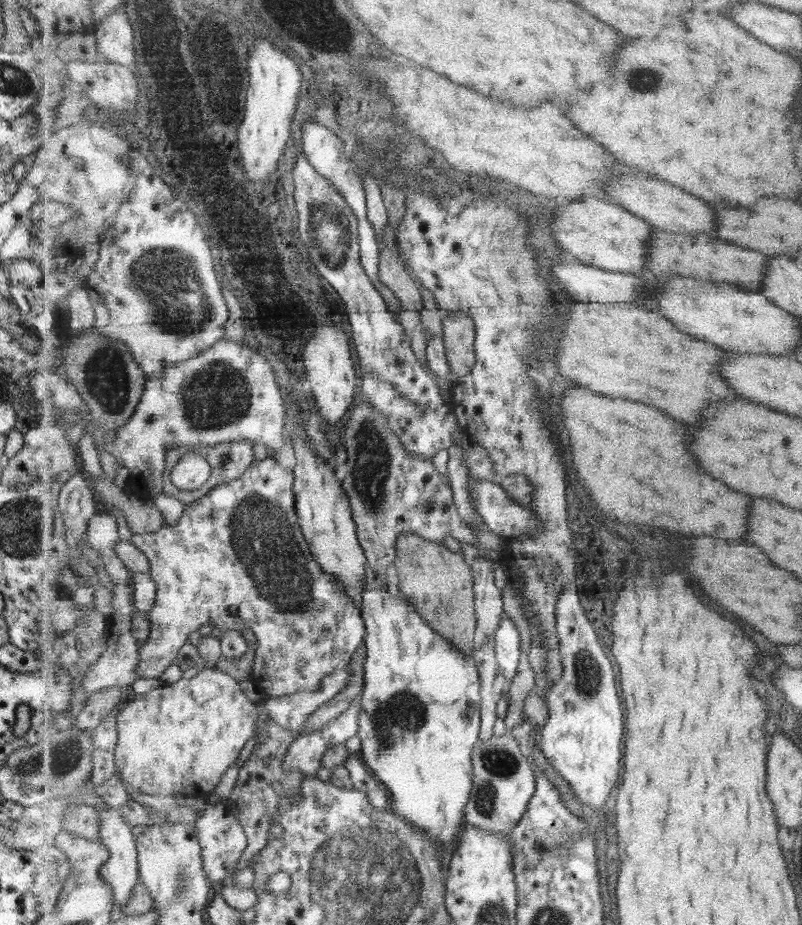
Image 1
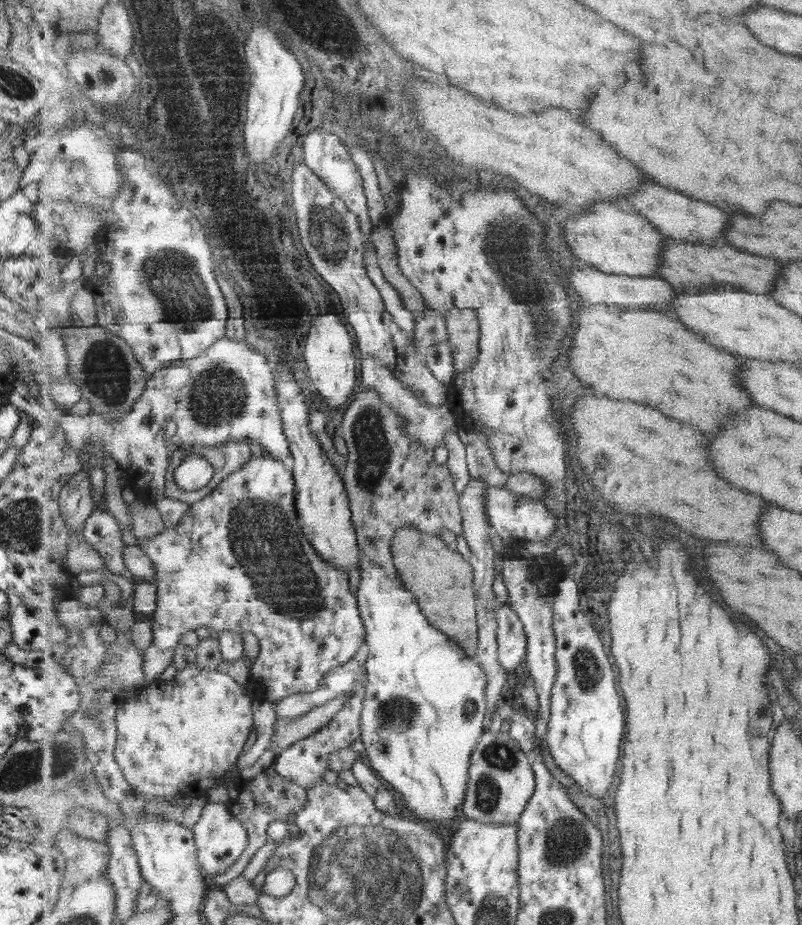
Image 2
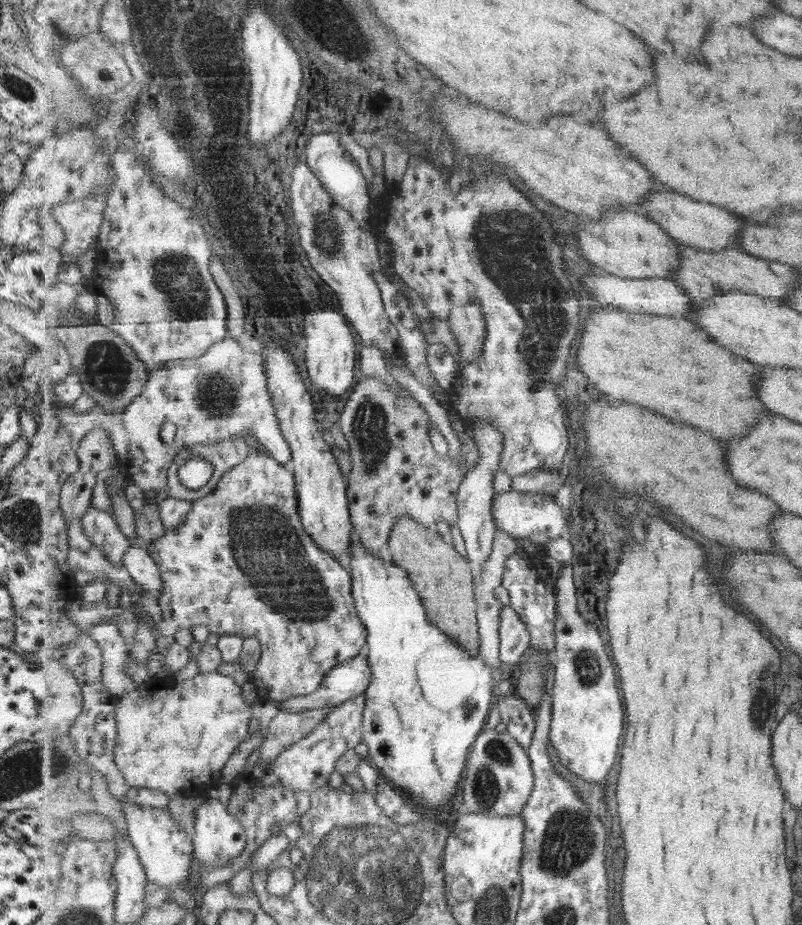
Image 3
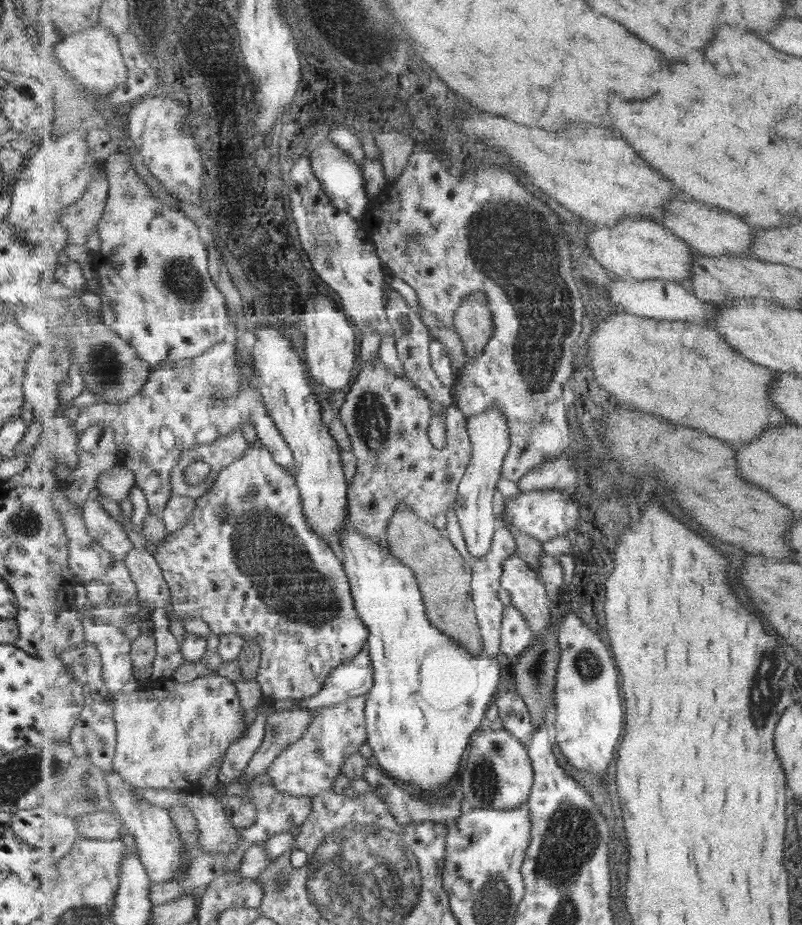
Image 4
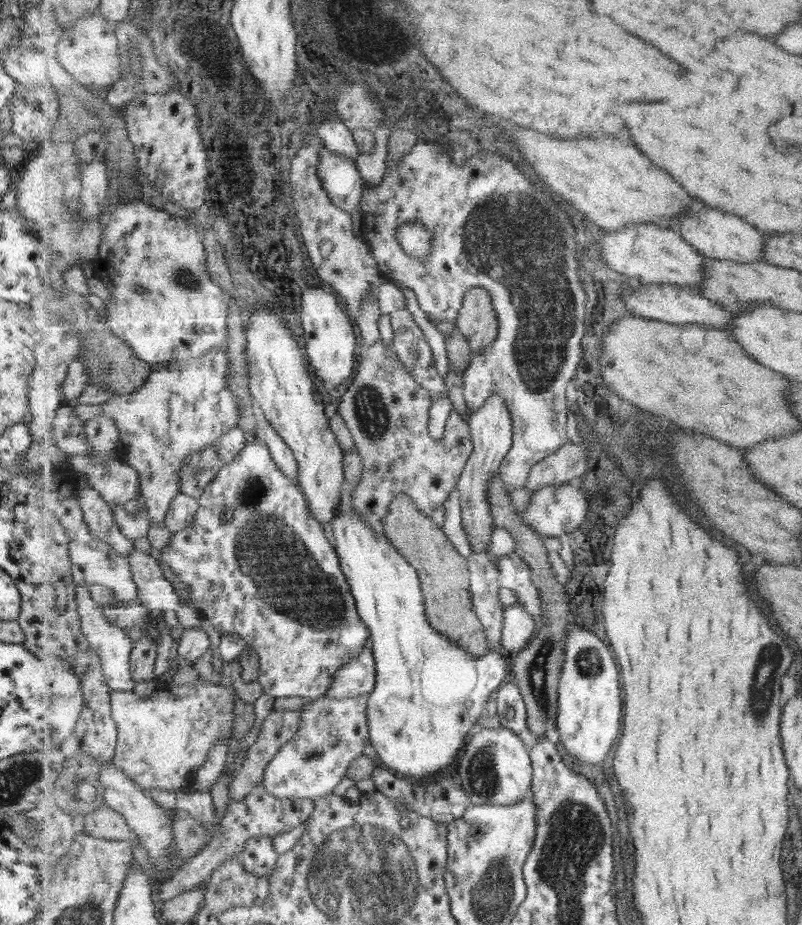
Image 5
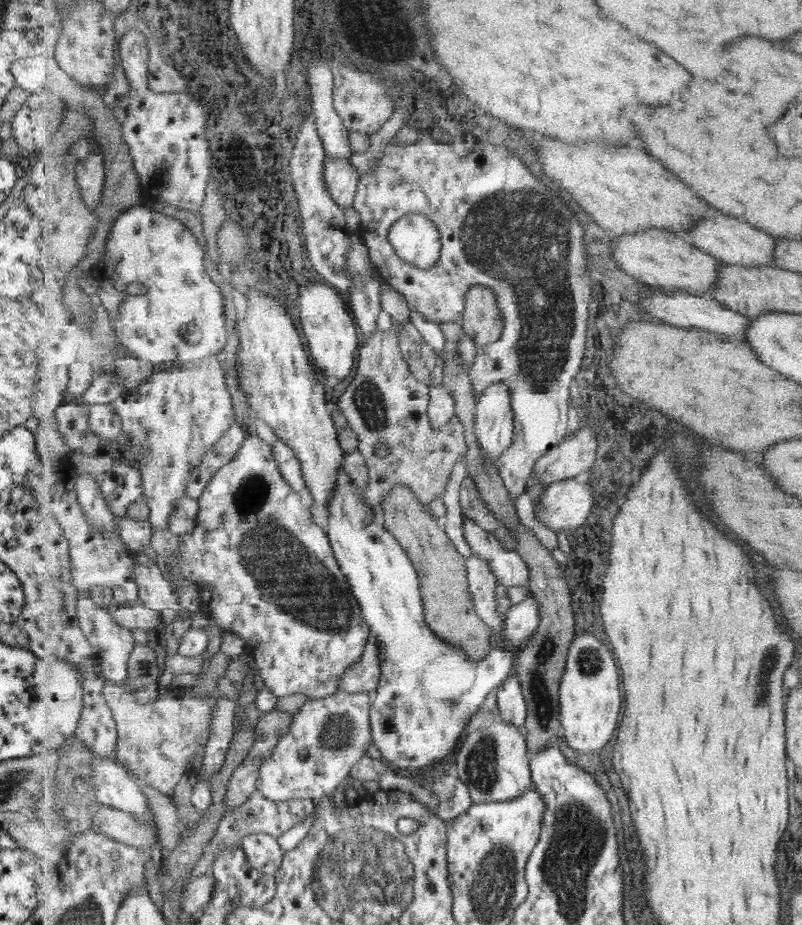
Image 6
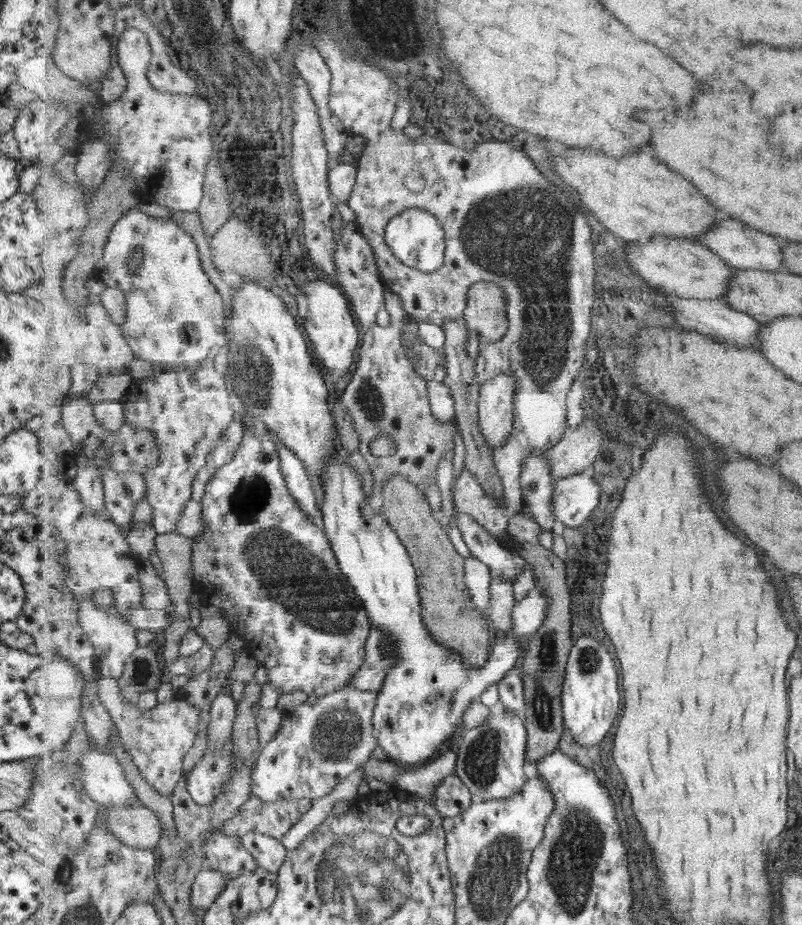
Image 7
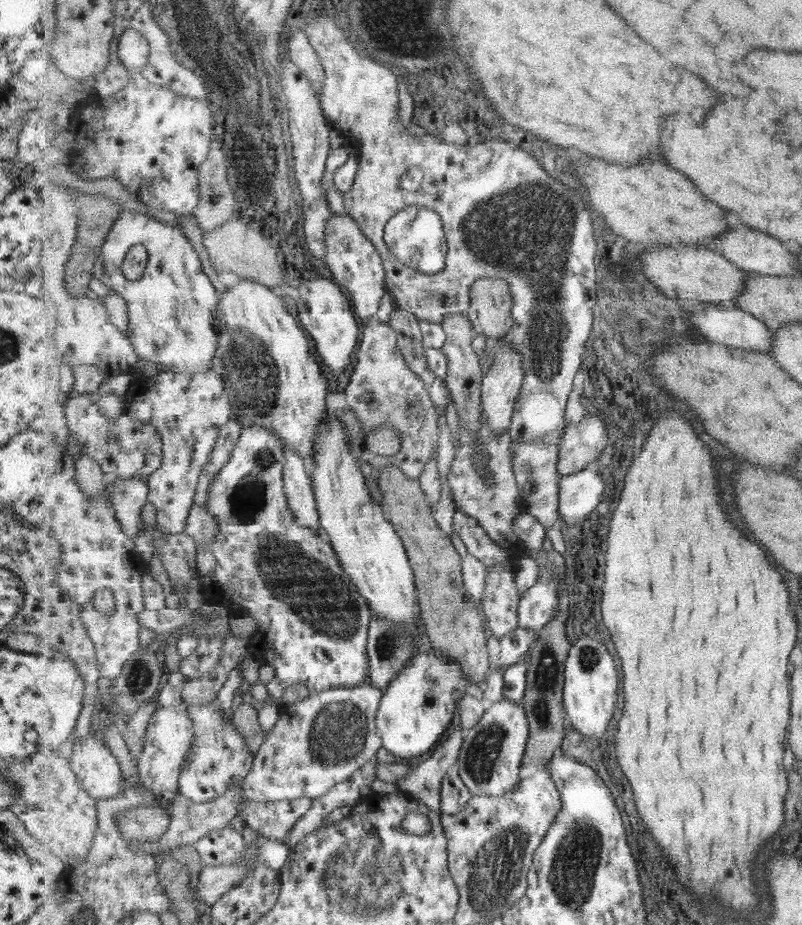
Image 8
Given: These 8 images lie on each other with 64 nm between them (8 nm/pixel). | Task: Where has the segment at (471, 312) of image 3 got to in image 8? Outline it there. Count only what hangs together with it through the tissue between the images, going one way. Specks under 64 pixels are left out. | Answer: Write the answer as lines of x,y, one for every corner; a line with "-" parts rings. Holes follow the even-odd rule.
481,278
474,282
470,294
472,304
466,314
475,333
483,334
488,343
507,336
516,324
511,284
503,278

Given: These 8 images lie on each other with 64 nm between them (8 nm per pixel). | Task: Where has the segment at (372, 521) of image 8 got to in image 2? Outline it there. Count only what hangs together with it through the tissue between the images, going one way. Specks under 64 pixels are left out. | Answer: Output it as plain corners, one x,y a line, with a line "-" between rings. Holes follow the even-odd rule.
362,549
360,586
356,597
369,646
360,737
367,760
379,776
401,794
403,809
412,815
412,819
420,823
428,820
446,834
452,834
448,827
455,824
465,802
473,750
485,732
489,708
487,672
452,636
432,625
416,595
404,586
399,575
389,578
384,568
377,566
377,562
373,562

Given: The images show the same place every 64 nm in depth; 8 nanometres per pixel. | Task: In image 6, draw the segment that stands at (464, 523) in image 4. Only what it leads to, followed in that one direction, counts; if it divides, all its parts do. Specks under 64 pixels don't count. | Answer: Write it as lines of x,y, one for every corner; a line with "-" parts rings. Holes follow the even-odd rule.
505,382
489,386
478,400
475,419
475,433
478,444
483,448
484,458
489,462
497,464
497,460
513,445
513,408
511,404
511,390
-
467,462
458,463
458,466
454,468
453,475
450,477
449,486
443,497
447,510
443,520
443,523
446,525
444,531
453,541
457,550
465,555
465,558
469,558
474,553
473,547
469,545
469,541
465,537
463,522
465,522
466,517
463,514
463,508
461,508
461,484
463,484
463,480
468,475
474,481
476,480
467,469

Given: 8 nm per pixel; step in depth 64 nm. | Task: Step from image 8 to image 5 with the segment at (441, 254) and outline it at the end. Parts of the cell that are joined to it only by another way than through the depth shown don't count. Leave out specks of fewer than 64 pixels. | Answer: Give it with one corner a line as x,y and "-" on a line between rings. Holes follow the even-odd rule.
405,222
397,232
397,242
413,258
427,259
433,250
433,234
423,222

